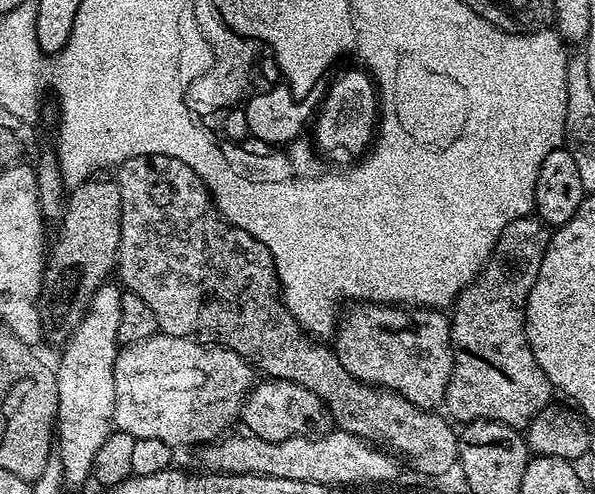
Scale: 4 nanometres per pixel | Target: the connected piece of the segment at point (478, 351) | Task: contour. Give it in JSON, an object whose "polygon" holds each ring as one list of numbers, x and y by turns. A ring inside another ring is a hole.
{"polygon":[[532,215,512,220,497,239,494,253,486,266,458,293,451,308,453,373,443,401,454,421,498,420,501,424,525,430,539,413,550,407,552,400,549,399,555,396,555,389,547,374,543,374,539,362,535,362,535,354,525,333,525,307,531,286,535,286,535,278,539,278,539,266,543,262,550,235,550,229]]}

